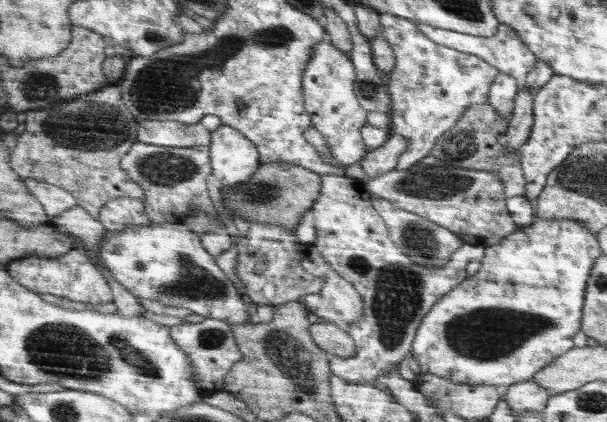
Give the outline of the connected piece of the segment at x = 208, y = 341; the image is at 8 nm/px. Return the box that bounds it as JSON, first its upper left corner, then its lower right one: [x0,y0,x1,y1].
[169,317,243,396]

